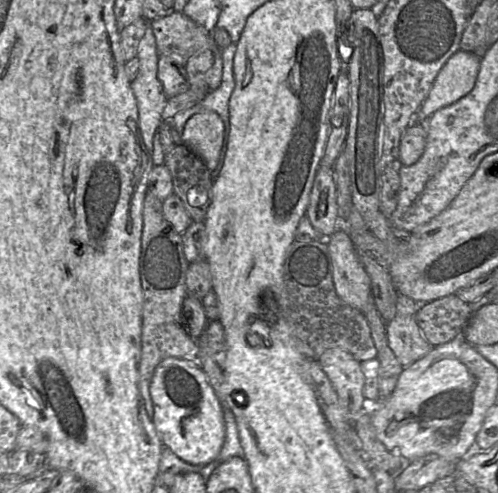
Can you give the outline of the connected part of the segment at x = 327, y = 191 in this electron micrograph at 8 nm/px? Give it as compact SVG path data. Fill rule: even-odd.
M319 166L317 169L306 215L313 228L324 239L327 239L335 231L338 205L333 168Z

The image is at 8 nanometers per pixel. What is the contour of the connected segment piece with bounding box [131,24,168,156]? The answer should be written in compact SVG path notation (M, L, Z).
M148 24L138 46L139 71L131 83L131 89L137 101L141 135L151 156L154 137L163 122L162 113L168 101L158 79L159 57L155 35Z

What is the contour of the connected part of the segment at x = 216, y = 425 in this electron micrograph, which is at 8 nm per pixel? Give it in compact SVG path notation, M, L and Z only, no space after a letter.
M177 358L163 360L155 369L150 395L154 407L153 423L164 448L170 449L182 461L195 466L206 466L217 459L225 441L225 422L221 405L202 368Z

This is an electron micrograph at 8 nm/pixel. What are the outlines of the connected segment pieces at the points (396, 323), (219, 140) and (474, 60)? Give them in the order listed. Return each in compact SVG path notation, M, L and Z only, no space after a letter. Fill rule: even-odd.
M398 295L396 315L386 324L388 346L403 368L423 358L433 348L416 324L418 307L418 304Z
M210 110L192 115L184 126L183 145L199 156L213 173L218 165L223 145L224 122Z
M458 50L439 71L433 85L410 124L426 121L435 111L453 104L474 87L481 58L471 52Z

